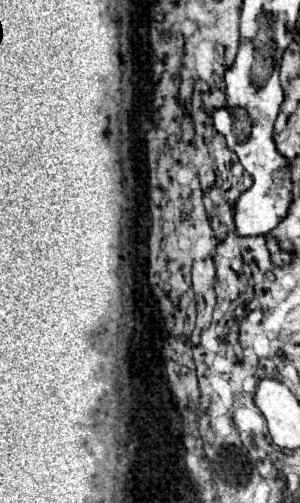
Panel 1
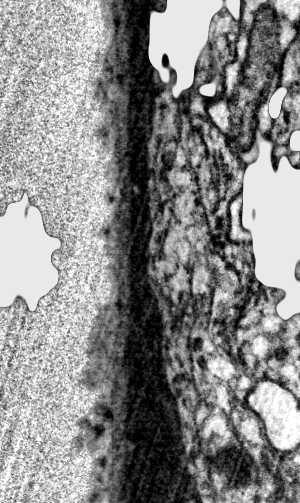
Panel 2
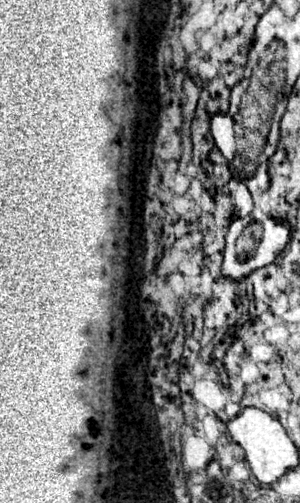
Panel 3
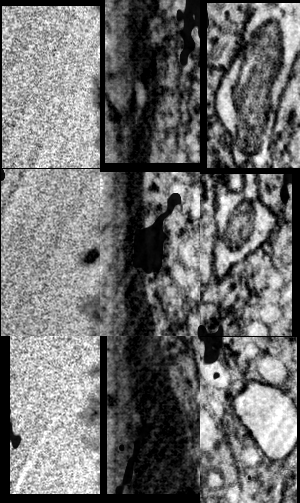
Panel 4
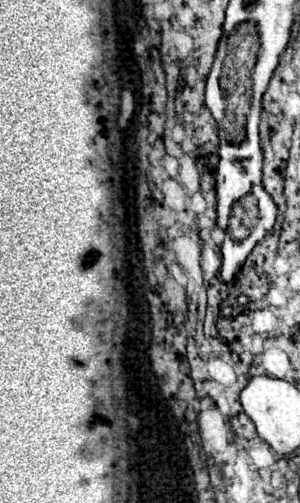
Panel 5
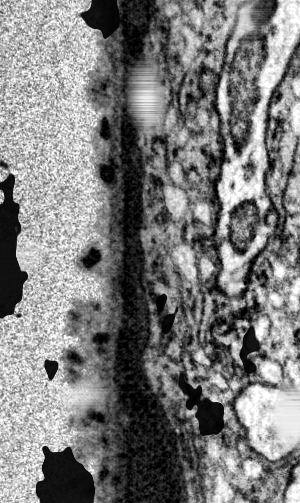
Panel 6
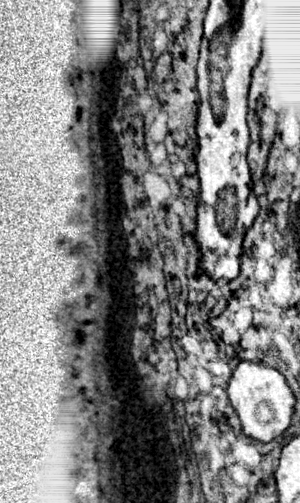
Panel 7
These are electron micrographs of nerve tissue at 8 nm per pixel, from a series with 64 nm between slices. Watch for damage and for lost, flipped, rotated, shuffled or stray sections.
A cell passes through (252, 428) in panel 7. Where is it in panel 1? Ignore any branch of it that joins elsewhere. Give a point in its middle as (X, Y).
(291, 426)

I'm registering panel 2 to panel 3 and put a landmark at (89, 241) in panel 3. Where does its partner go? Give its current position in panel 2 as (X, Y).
(90, 223)

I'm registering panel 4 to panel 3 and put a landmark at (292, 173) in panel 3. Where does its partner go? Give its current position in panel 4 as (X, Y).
(296, 146)

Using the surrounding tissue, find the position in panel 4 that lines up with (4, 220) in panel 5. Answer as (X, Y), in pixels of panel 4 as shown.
(7, 215)

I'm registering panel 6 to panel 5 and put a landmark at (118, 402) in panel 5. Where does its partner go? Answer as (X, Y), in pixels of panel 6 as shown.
(113, 402)

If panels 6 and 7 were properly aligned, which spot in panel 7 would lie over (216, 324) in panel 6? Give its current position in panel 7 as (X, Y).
(205, 305)

